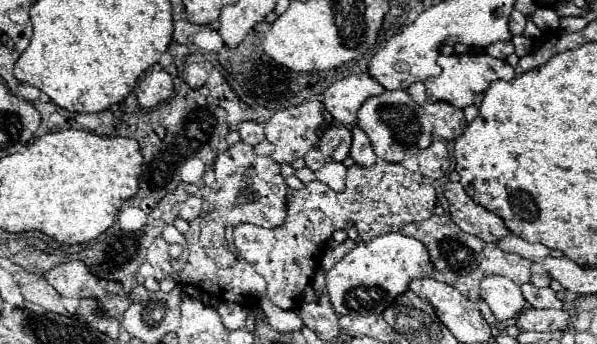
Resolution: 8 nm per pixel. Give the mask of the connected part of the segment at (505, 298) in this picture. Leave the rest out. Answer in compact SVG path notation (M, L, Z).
M491 275L481 281L481 299L489 305L489 309L499 321L515 317L525 305L519 285L499 275Z

